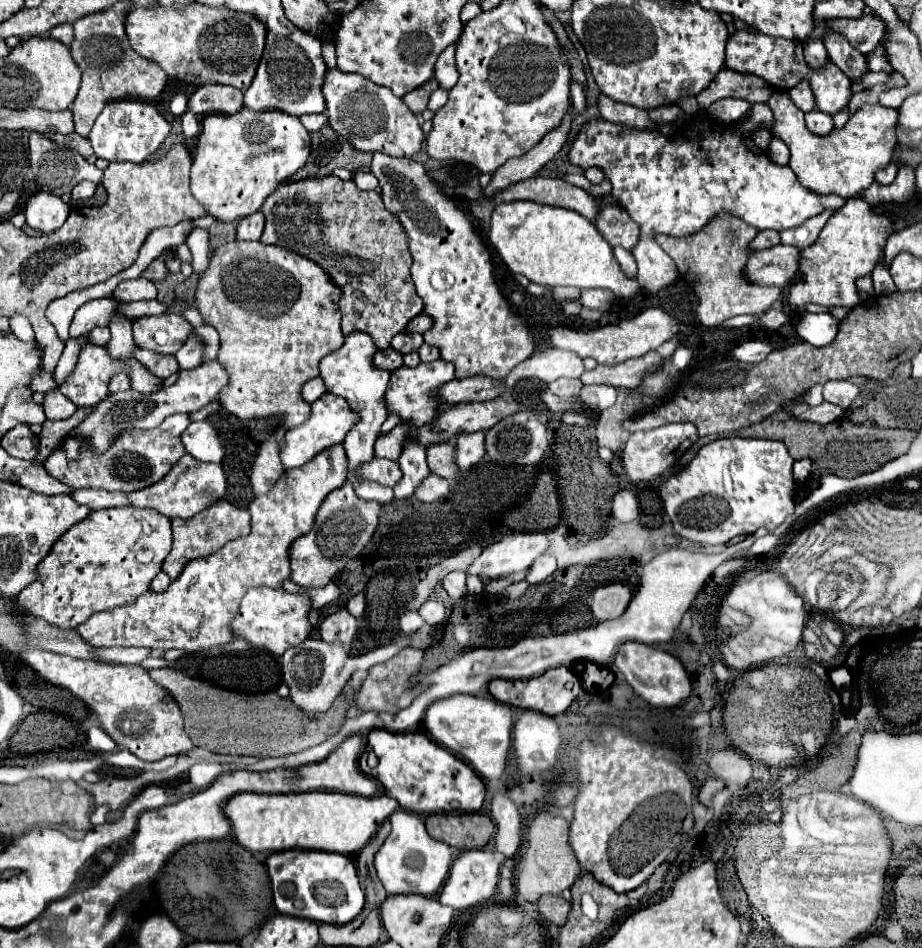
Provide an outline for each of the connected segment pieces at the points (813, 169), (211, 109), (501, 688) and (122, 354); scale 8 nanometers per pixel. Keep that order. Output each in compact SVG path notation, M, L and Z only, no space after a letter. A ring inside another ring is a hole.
M788 91L772 93L768 105L774 111L772 135L780 137L790 149L788 167L796 173L798 181L816 195L840 195L852 199L866 191L874 183L874 173L892 159L896 147L896 109L866 103L850 115L840 131L820 137L806 129L804 113L790 101Z
M221 84L199 86L191 95L188 109L198 117L210 113L236 113L242 107L244 93L236 87Z
M558 667L558 669L546 671L544 675L524 679L524 681L494 679L490 683L490 695L500 703L508 703L508 705L514 705L520 709L534 709L534 711L540 711L544 715L558 715L558 713L564 713L568 709L568 705L576 699L580 685L582 685L580 679L570 669Z
M114 315L108 327L110 327L112 337L104 345L104 349L108 349L110 357L114 357L114 359L132 359L136 343L132 339L132 331L130 331L128 319L124 315Z

